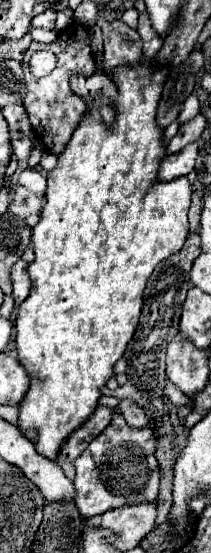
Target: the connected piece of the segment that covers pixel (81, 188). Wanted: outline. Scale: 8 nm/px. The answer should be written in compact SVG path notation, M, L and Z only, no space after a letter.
M142 58L142 62L138 66L126 66L114 72L114 82L118 86L118 100L116 100L116 120L112 124L112 128L106 128L100 120L100 114L96 110L90 110L88 116L80 122L80 128L76 128L76 132L72 134L72 140L66 144L64 152L58 156L58 164L52 172L48 172L48 188L46 188L46 204L40 212L40 220L32 230L32 248L36 258L28 264L28 276L30 276L30 294L28 298L20 304L18 308L18 318L16 318L16 352L18 352L18 362L24 366L24 370L30 376L30 390L26 394L26 398L22 400L20 414L18 414L18 426L22 430L34 430L36 436L36 450L40 454L44 454L48 460L52 458L52 462L58 462L58 452L64 444L64 440L76 432L96 410L98 400L100 400L100 390L106 386L108 378L114 376L114 364L124 356L126 346L130 342L130 338L134 336L134 330L138 326L138 316L142 310L142 294L144 294L144 286L148 276L152 274L152 270L156 268L158 262L162 262L164 258L168 258L170 254L178 252L188 236L188 206L190 206L190 194L192 194L192 184L186 178L176 178L168 184L158 182L156 180L156 172L158 172L158 164L162 160L162 156L166 154L166 144L160 146L160 138L162 138L162 128L156 126L154 118L156 118L156 106L160 100L160 92L162 92L162 84L164 78L168 74L168 68L160 68L160 70L150 70L150 60Z

